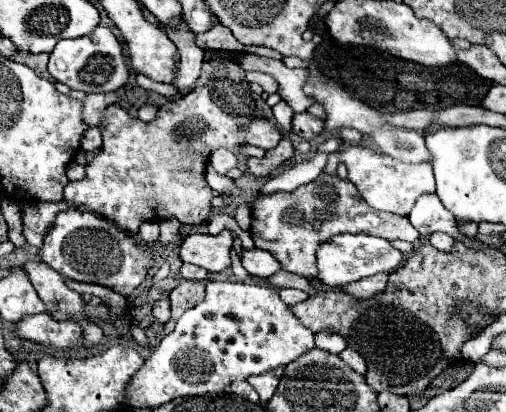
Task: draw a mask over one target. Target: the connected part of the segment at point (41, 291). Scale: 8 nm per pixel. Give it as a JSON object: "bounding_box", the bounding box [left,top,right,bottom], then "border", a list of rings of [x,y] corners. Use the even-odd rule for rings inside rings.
{"bounding_box":[26,263,88,317],"border":[[[28,263],[26,271],[30,273],[30,281],[32,281],[38,297],[46,303],[48,313],[60,311],[60,313],[70,313],[70,315],[80,313],[80,315],[88,317],[84,311],[84,303],[82,303],[80,293],[72,291],[64,283],[62,275],[58,275],[56,271],[46,267],[44,263]]]}

